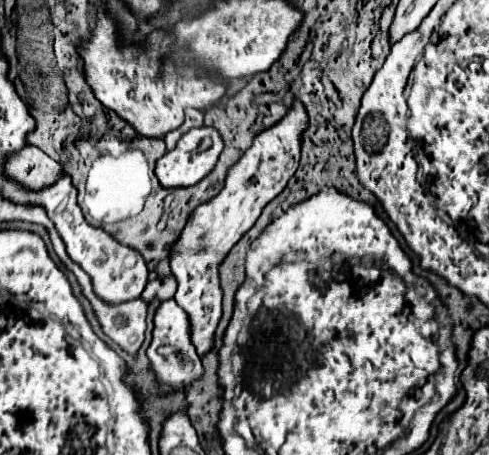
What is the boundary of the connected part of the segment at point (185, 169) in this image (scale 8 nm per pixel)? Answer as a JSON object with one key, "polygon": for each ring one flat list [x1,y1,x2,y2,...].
{"polygon":[[202,126,202,128,192,128,182,138,178,140,176,148,172,152,166,152,158,162,156,162,156,176,164,188,178,188,178,186,194,186,200,182,206,174,212,172,212,168,218,162,218,156,224,148,222,136,218,136,218,130,212,126]]}

